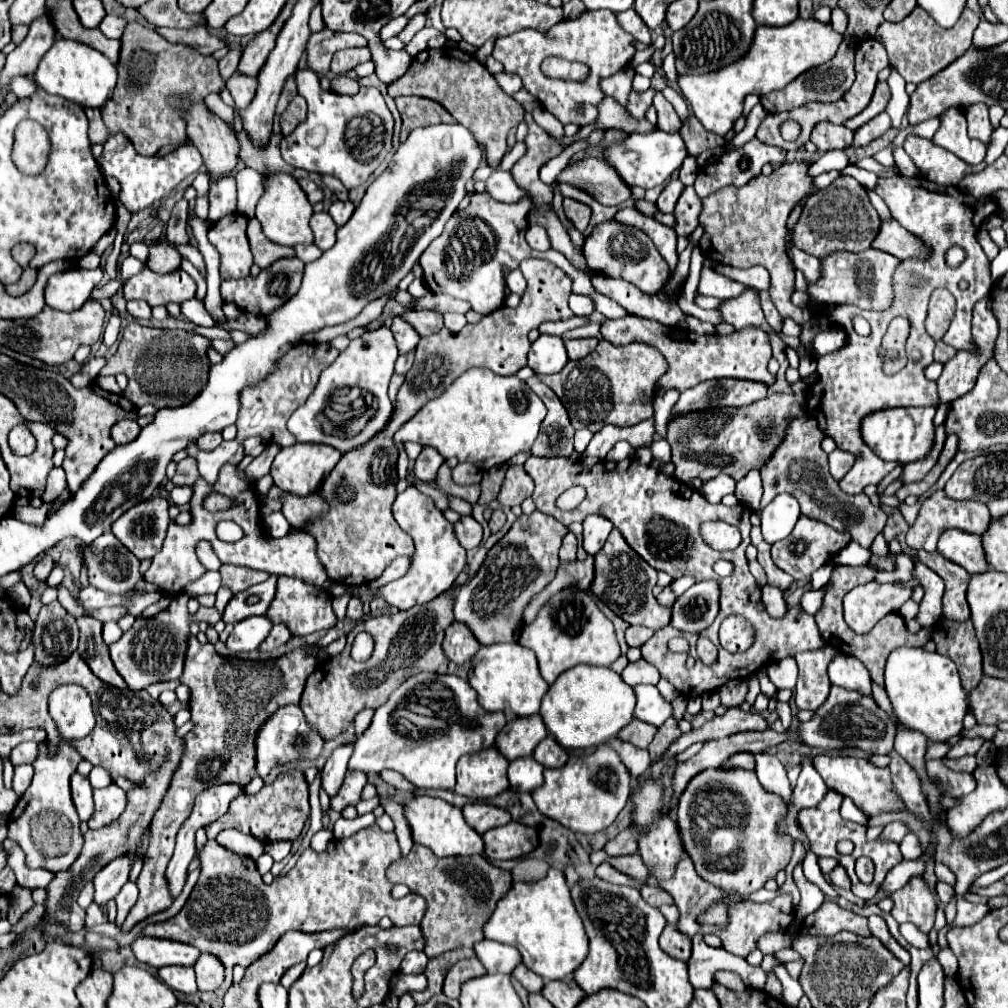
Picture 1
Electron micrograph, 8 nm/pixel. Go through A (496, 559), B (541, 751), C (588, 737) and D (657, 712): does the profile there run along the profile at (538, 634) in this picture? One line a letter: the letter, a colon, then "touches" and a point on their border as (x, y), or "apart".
A: touches (519, 633)
B: apart
C: touches (579, 664)
D: apart

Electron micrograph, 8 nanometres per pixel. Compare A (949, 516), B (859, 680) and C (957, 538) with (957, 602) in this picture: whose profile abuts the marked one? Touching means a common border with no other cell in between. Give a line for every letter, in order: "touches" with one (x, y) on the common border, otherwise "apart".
A: touches (927, 550)
B: apart
C: touches (954, 562)

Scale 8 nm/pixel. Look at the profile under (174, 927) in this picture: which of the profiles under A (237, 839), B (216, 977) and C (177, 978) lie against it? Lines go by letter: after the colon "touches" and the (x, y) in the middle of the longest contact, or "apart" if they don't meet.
A: touches (233, 852)
B: touches (215, 956)
C: apart

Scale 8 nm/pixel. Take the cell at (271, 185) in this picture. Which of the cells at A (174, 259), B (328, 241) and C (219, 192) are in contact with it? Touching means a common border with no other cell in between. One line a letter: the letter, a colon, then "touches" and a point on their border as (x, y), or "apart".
A: apart
B: touches (311, 228)
C: apart

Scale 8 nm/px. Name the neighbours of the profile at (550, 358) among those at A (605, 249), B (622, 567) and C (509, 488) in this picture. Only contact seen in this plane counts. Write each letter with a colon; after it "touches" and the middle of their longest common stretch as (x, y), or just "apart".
A: apart
B: apart
C: apart

